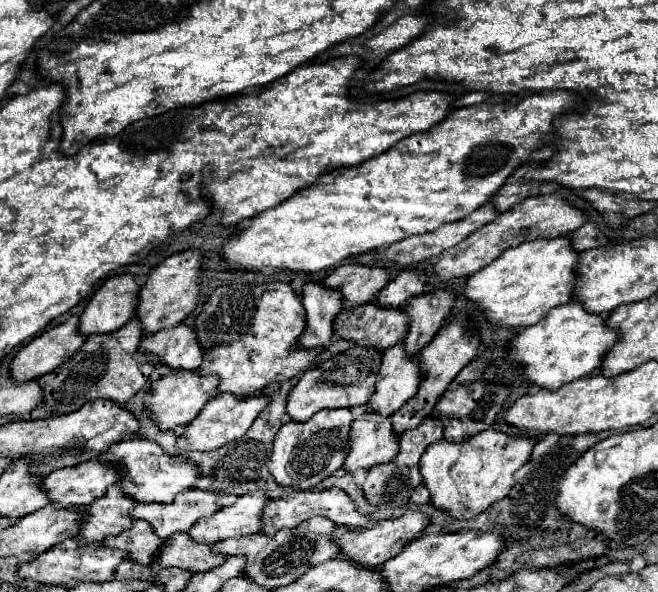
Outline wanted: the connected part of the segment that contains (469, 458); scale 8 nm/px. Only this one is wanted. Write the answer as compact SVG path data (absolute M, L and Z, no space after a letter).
M483 431L465 443L451 443L445 439L433 443L419 461L423 485L431 495L431 505L449 513L453 519L477 517L511 491L515 471L529 461L535 443L537 439L511 437L499 431Z

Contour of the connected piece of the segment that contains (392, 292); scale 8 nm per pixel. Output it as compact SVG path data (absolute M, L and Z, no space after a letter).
M407 269L407 271L401 271L391 283L387 283L375 303L379 307L403 307L403 303L407 303L407 299L415 297L415 295L421 295L425 291L425 273L421 271L413 271L413 269Z

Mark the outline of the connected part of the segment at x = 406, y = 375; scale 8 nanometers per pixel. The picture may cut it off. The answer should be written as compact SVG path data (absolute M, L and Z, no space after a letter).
M397 343L383 353L379 383L375 383L375 395L371 395L365 409L381 415L393 415L415 395L421 379L423 375L419 373L417 361L405 355L403 343Z

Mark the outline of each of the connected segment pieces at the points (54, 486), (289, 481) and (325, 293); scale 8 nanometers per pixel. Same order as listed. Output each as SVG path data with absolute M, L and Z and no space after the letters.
M85 461L77 467L65 467L49 473L39 485L49 495L49 501L59 509L87 507L99 499L109 485L119 481L119 471L109 463Z
M323 409L305 423L285 423L273 441L273 451L267 467L277 485L311 489L325 477L333 475L345 459L347 437L353 415L349 409Z
M307 283L303 289L309 323L305 327L305 333L299 337L297 347L327 347L333 339L333 319L343 309L339 291L331 291L319 283Z

